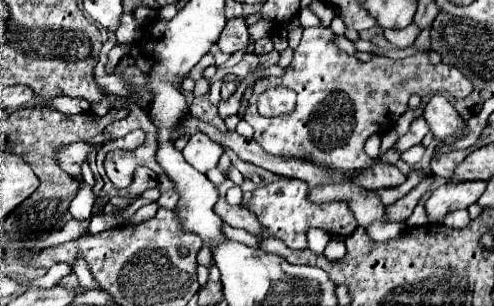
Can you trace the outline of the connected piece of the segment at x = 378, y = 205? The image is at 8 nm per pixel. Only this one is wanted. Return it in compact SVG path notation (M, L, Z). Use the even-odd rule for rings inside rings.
M352 181L339 184L317 185L309 189L309 199L315 203L331 203L331 201L345 201L355 215L359 227L367 227L369 223L383 221L385 223L386 206L379 201L379 197L371 191L361 189Z

